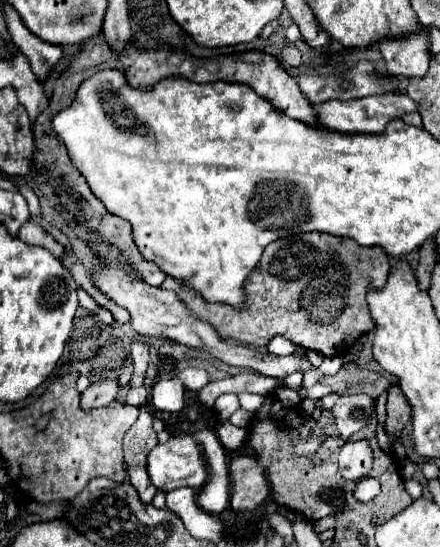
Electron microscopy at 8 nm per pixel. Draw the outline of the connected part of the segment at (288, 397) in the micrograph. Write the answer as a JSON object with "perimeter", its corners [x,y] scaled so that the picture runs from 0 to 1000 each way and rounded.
{"perimeter":[[[627,711],[623,726],[627,726],[636,737],[645,737],[645,744],[677,744],[677,737],[682,737],[677,718],[673,718],[673,715],[664,715],[664,711],[655,711],[655,715]]]}

